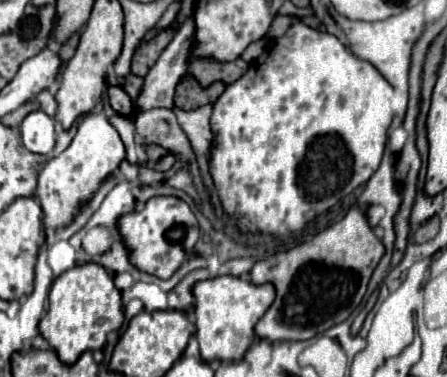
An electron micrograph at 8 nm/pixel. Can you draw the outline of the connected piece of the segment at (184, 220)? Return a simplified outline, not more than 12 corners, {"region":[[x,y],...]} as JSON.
{"region":[[150,198],[118,220],[132,264],[168,280],[198,242],[190,206]]}

